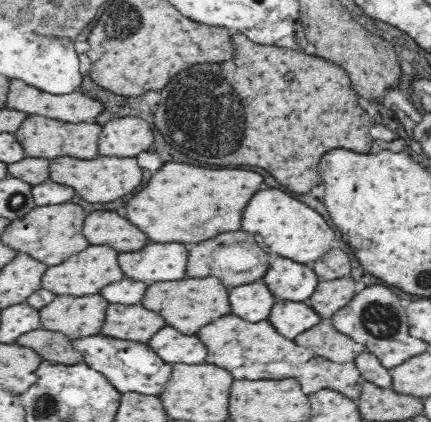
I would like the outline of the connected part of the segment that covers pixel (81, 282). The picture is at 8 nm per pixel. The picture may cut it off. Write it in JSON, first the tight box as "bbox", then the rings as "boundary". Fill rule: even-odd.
{"bbox":[43,246,125,296],"boundary":[[[89,246],[87,250],[71,256],[63,264],[49,266],[44,274],[43,286],[47,290],[51,290],[55,294],[73,294],[73,296],[97,294],[103,286],[107,286],[111,282],[119,282],[121,278],[125,278],[123,272],[119,270],[117,252],[111,250],[111,246]]]}

